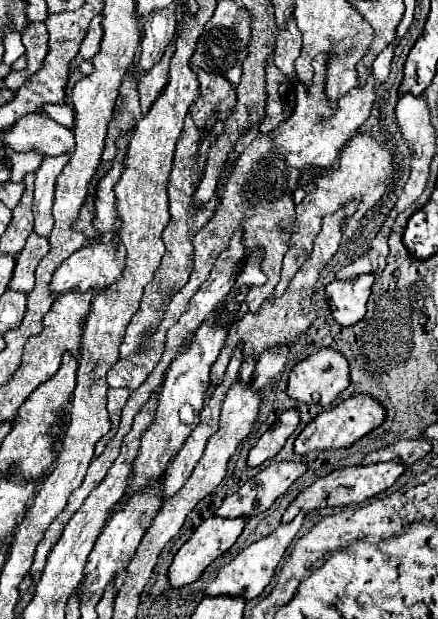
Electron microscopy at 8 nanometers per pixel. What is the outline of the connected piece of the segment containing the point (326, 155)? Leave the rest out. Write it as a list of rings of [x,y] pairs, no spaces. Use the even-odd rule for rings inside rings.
[[[318,54],[312,62],[314,66],[314,78],[312,86],[304,88],[302,84],[296,86],[296,108],[288,120],[284,120],[278,128],[274,128],[268,134],[258,134],[246,150],[238,156],[234,170],[224,186],[224,192],[220,196],[220,204],[212,216],[212,220],[196,232],[192,246],[194,246],[194,270],[190,274],[188,284],[174,294],[170,300],[164,320],[158,326],[158,334],[154,334],[154,340],[150,340],[150,348],[142,352],[142,356],[134,356],[134,360],[118,360],[114,368],[108,372],[108,386],[110,388],[130,388],[136,390],[146,376],[152,372],[154,364],[158,364],[164,348],[166,330],[178,322],[178,318],[186,312],[190,298],[196,294],[200,284],[208,278],[216,258],[220,252],[224,252],[230,246],[230,236],[242,226],[242,244],[246,246],[246,254],[254,254],[256,250],[262,250],[260,268],[268,276],[268,282],[264,286],[250,286],[248,290],[248,302],[250,310],[258,310],[262,302],[272,294],[280,280],[280,268],[282,258],[288,250],[288,240],[292,234],[294,224],[294,190],[298,188],[298,182],[306,170],[306,166],[318,166],[318,168],[332,168],[338,152],[354,136],[358,126],[370,116],[370,108],[374,102],[374,78],[370,76],[366,86],[352,88],[346,96],[340,98],[336,108],[328,106],[328,98],[324,94],[324,76],[326,76],[326,56]]]

